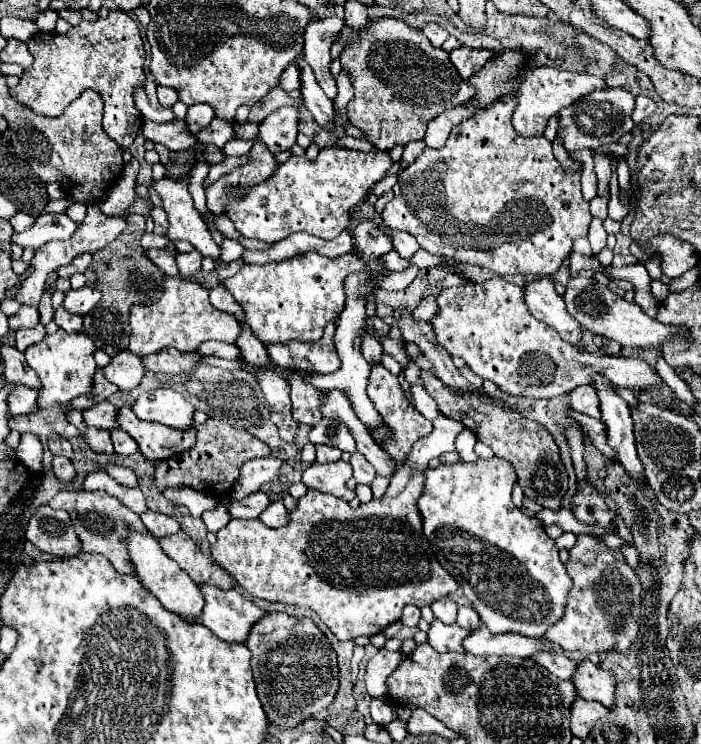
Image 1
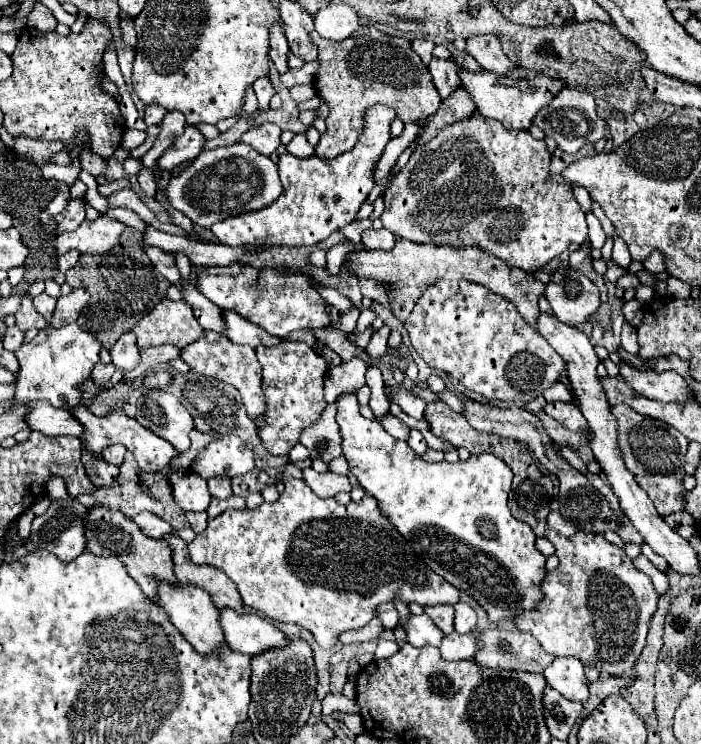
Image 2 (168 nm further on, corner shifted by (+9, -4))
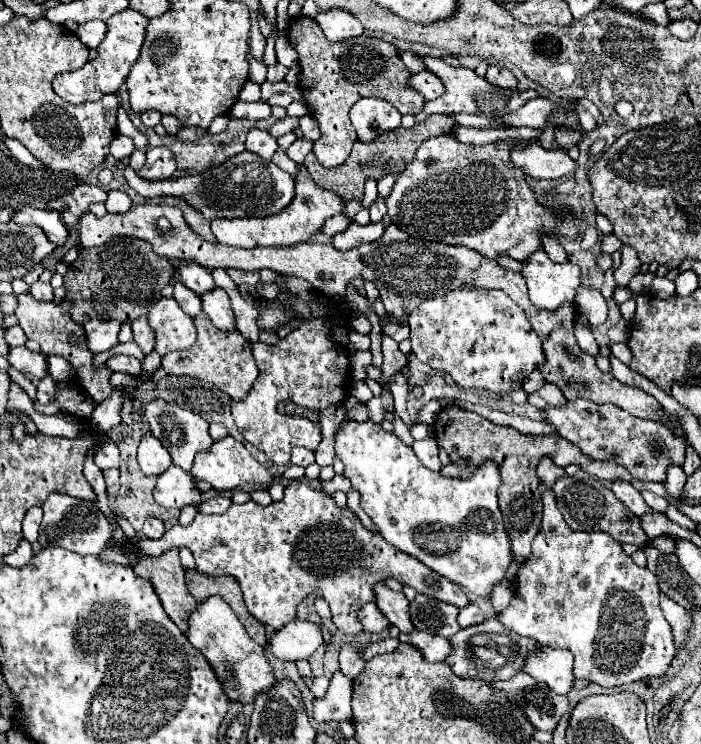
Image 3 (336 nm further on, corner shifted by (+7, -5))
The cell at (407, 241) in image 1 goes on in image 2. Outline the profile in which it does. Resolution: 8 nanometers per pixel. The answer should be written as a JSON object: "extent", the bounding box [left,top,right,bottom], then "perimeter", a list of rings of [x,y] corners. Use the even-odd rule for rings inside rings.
{"extent":[362,229,396,251],"perimeter":[[[380,229],[380,231],[364,231],[362,233],[362,243],[366,249],[384,249],[384,251],[390,251],[396,243],[396,237],[388,231],[388,229]]]}

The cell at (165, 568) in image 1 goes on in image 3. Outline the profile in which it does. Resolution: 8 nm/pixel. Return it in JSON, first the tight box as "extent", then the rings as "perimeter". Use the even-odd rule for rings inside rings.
{"extent":[186,596,276,706],"perimeter":[[[212,596],[210,600],[196,606],[196,612],[190,614],[190,630],[186,636],[192,642],[192,646],[206,656],[208,664],[214,668],[214,674],[222,690],[230,700],[246,706],[252,704],[258,694],[268,692],[276,686],[274,668],[266,658],[264,648],[248,636],[240,620],[234,616],[234,612],[222,598]]]}

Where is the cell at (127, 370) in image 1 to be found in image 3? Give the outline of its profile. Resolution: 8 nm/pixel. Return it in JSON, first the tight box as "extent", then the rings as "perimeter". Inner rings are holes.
{"extent":[132,316,154,354],"perimeter":[[[140,316],[132,322],[132,332],[134,332],[134,342],[144,350],[144,354],[150,354],[154,350],[154,330],[148,322],[148,316]]]}

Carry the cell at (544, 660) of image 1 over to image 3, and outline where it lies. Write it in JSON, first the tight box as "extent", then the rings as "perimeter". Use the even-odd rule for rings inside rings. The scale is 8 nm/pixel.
{"extent":[446,618,534,682],"perimeter":[[[488,618],[482,624],[470,626],[470,628],[460,628],[454,636],[448,638],[452,652],[446,656],[446,664],[454,670],[456,676],[460,678],[478,678],[484,682],[496,682],[496,680],[508,680],[516,672],[522,670],[522,660],[526,660],[526,652],[534,648],[534,640],[518,636],[518,634],[504,634],[504,626],[500,620]]]}

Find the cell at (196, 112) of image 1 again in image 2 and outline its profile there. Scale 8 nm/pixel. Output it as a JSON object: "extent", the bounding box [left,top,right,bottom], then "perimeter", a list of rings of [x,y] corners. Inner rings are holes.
{"extent":[142,111,186,169],"perimeter":[[[172,111],[172,113],[168,113],[168,115],[162,119],[160,127],[162,127],[160,137],[156,139],[154,147],[142,157],[146,169],[152,169],[152,167],[156,165],[156,159],[158,159],[168,147],[172,147],[172,143],[174,143],[176,137],[180,137],[180,135],[184,133],[184,129],[186,129],[186,117],[184,117],[180,111]]]}

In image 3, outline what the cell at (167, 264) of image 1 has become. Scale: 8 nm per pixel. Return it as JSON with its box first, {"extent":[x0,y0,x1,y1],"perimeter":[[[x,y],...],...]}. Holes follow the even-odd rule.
{"extent":[174,284,202,316],"perimeter":[[[174,284],[174,300],[188,316],[196,316],[202,310],[202,304],[198,304],[198,294],[182,288],[182,284]]]}

